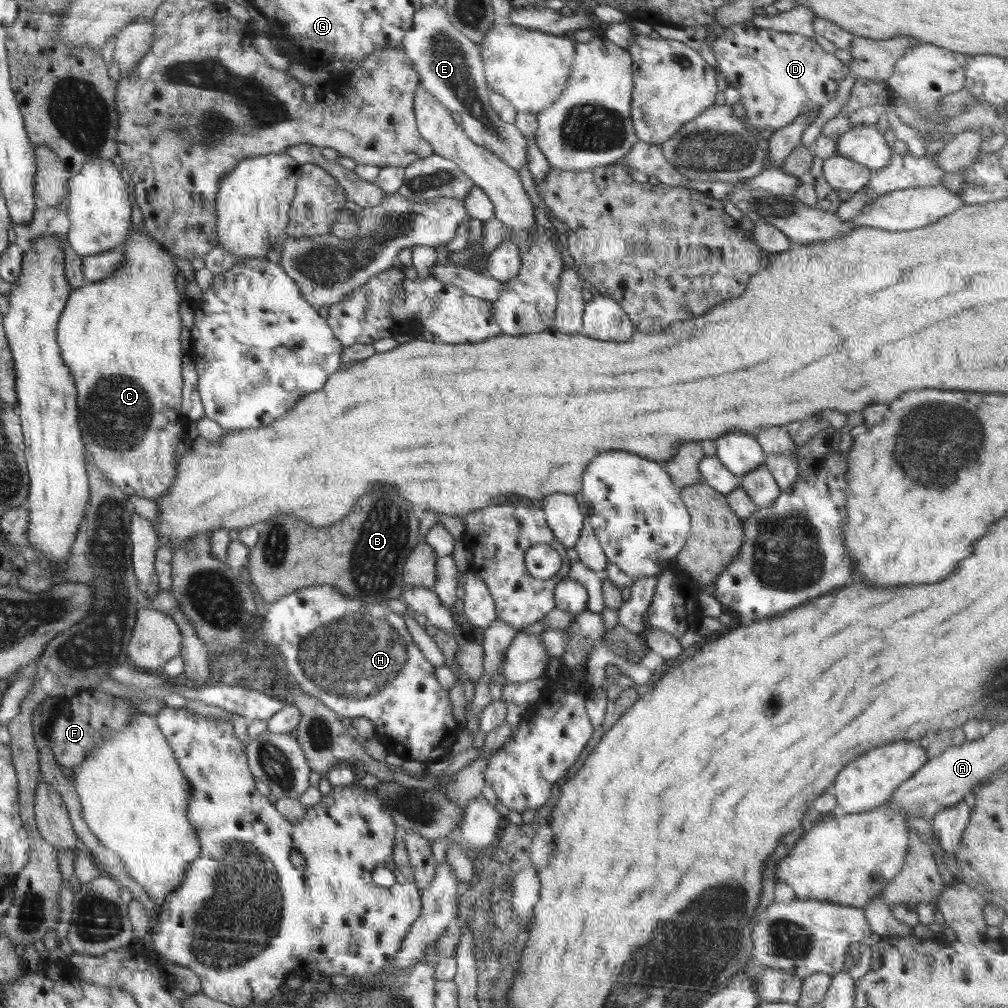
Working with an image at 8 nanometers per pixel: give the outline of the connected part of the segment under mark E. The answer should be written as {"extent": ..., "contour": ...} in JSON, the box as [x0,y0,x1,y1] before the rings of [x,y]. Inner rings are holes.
{"extent":[400,1,529,171],"contour":[[[433,1],[425,2],[421,10],[414,12],[413,26],[400,47],[419,74],[419,85],[454,113],[470,140],[501,158],[516,171],[526,166],[529,138],[520,132],[515,123],[505,123],[492,108],[489,101],[492,90],[486,84],[479,49],[454,28],[444,7]]]}

